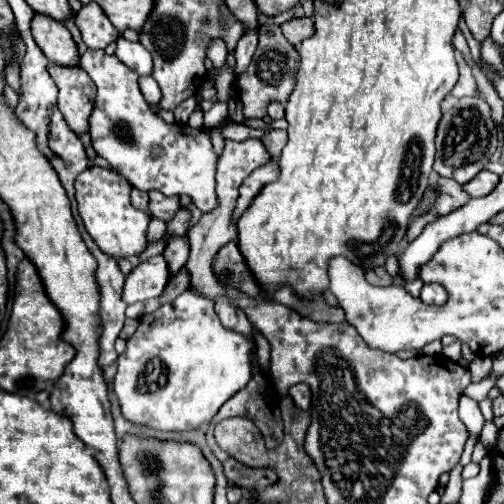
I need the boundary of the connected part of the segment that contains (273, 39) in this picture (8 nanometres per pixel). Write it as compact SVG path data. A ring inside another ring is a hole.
M262 24L260 26L260 42L252 56L252 62L246 68L246 72L242 72L242 76L236 78L236 92L238 92L238 98L242 100L244 118L260 120L266 116L266 106L270 102L278 100L284 104L296 86L298 66L300 66L300 56L296 52L296 48L284 38L280 26L278 24Z

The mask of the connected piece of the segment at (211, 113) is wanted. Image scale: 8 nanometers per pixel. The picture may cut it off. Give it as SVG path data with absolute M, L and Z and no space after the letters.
M215 101L213 107L204 113L204 128L216 127L228 117L228 103Z

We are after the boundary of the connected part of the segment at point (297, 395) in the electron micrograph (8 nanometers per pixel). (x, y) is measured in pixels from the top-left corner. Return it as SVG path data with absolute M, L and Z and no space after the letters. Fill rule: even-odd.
M302 384L302 388L290 388L290 396L294 398L294 404L296 404L298 408L302 408L302 410L308 410L308 408L310 408L310 398L312 398L312 394L310 394L308 384Z

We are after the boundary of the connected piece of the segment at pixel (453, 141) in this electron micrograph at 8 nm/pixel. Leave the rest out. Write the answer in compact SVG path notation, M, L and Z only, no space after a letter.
M460 98L444 110L436 132L436 160L434 170L452 178L458 184L470 182L490 162L490 154L496 150L496 126L490 118L490 106L480 98Z

